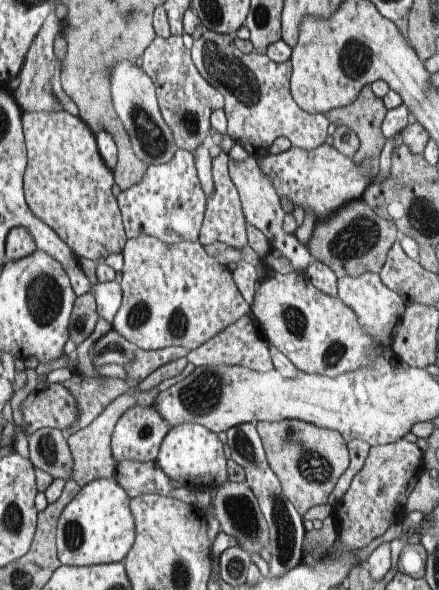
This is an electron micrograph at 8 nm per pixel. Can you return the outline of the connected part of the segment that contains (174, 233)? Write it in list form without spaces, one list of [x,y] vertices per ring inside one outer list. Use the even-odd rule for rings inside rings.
[[[178,148],[169,162],[149,165],[141,182],[137,182],[135,186],[127,190],[117,192],[129,238],[149,235],[167,244],[202,241],[202,228],[208,199],[191,151]]]

